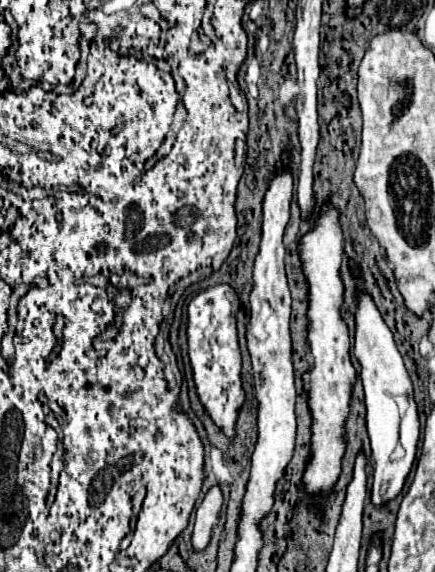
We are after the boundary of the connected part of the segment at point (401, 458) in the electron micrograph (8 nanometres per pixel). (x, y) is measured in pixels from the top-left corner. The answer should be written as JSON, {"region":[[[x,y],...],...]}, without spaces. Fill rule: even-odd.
{"region":[[[357,295],[357,331],[353,355],[361,363],[361,381],[365,389],[365,407],[367,407],[365,421],[373,457],[371,503],[375,507],[381,507],[401,493],[405,477],[413,467],[419,441],[419,411],[413,401],[413,385],[403,365],[403,357],[393,341],[393,333],[379,315],[373,299],[367,295]],[[395,399],[407,399],[405,413],[401,413]]]}

